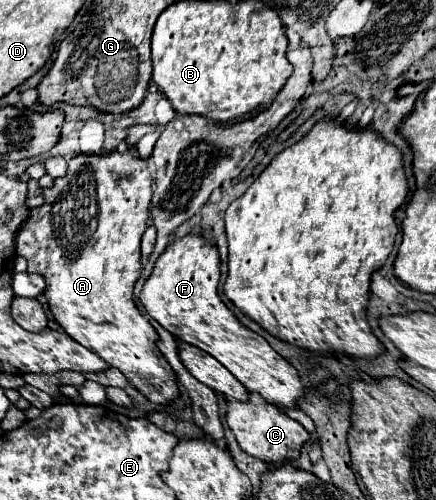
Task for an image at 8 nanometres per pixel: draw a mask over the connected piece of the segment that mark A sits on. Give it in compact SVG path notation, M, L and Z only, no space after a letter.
M128 147L126 151L108 151L108 153L100 153L100 155L92 155L92 169L90 169L90 155L74 155L70 161L68 161L68 173L64 177L58 177L54 179L54 185L50 189L42 189L42 197L44 197L44 205L36 207L36 209L30 209L30 215L28 219L20 225L18 233L16 233L16 255L24 257L28 261L28 273L38 273L46 279L46 289L44 289L44 295L48 299L48 307L56 319L56 323L74 339L78 341L80 345L84 345L86 349L94 351L96 355L100 355L104 361L108 361L112 367L120 369L129 382L148 399L152 399L154 403L168 403L172 401L174 397L178 397L178 383L176 383L176 377L174 377L174 371L172 367L168 365L168 361L162 357L162 353L158 351L156 347L156 341L158 341L158 335L154 331L154 327L148 323L146 317L142 317L142 313L136 309L134 305L134 283L138 281L138 277L142 275L142 263L140 263L140 239L150 223L150 199L152 199L152 175L148 171L148 161L138 157L136 155L136 149L134 147Z

